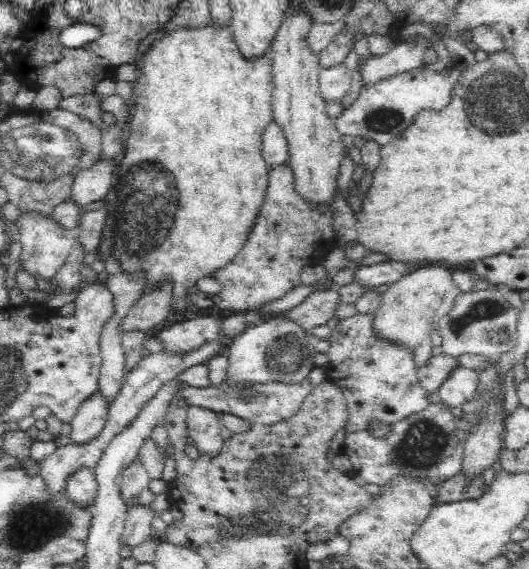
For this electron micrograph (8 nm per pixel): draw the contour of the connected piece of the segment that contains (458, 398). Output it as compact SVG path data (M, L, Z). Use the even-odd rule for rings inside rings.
M458 367L440 386L438 393L449 409L461 408L477 396L478 372Z

